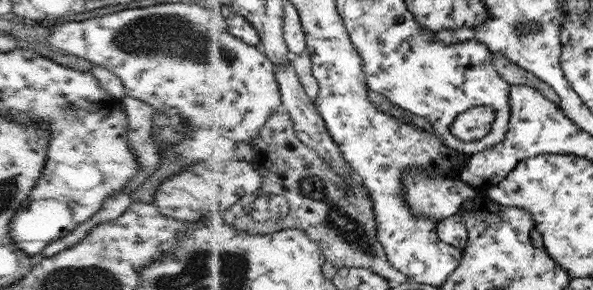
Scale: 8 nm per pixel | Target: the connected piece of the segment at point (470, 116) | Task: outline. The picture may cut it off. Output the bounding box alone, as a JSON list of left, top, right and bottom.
[453,107,494,141]

